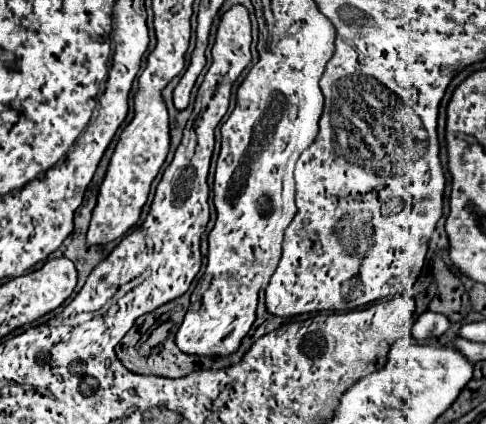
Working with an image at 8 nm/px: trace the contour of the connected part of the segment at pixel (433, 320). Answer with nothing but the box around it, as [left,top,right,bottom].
[412,311,450,341]

